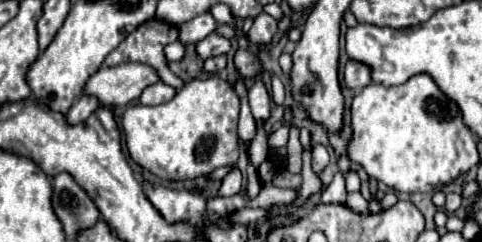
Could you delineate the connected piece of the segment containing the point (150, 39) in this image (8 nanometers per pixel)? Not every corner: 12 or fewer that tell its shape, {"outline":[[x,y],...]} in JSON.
{"outline":[[161,19],[139,25],[105,65],[143,63],[163,83],[179,89],[171,77],[165,45],[179,41],[179,29]]}

